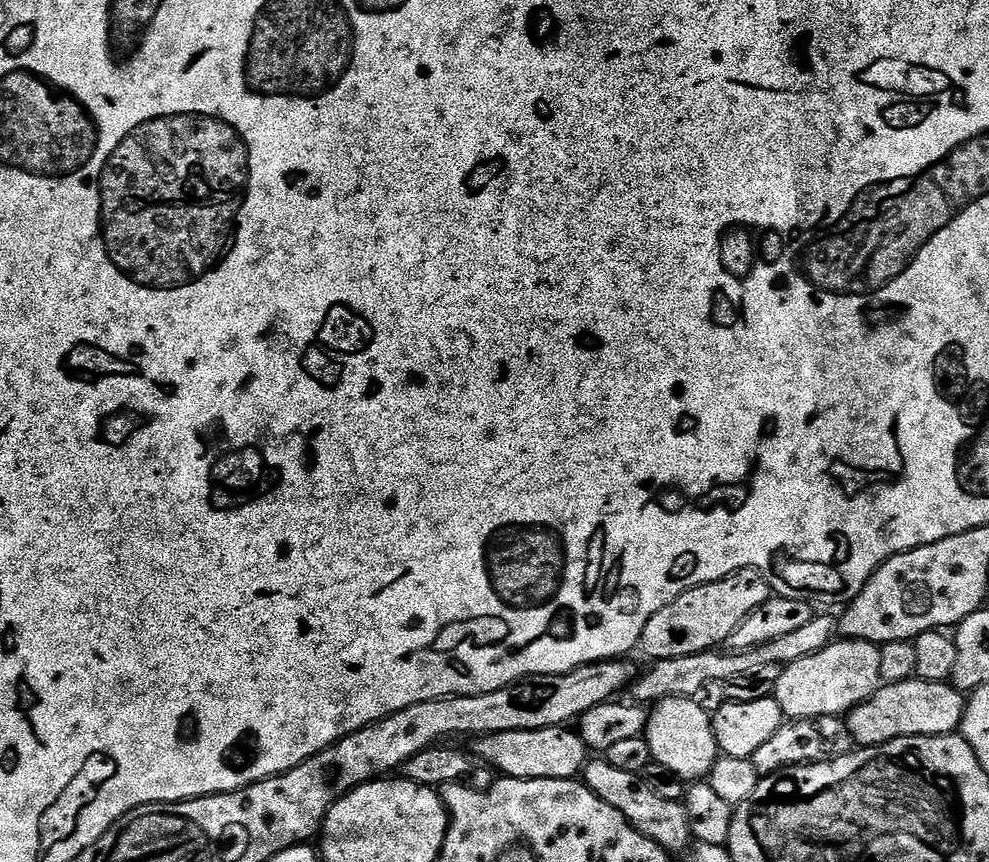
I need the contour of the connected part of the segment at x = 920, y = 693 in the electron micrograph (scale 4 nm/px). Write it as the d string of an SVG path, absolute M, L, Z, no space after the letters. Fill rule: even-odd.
M915 678L897 684L884 684L866 702L847 713L846 725L853 741L860 746L885 744L894 738L907 736L951 736L959 729L964 717L965 693L953 688L951 683L926 682Z

